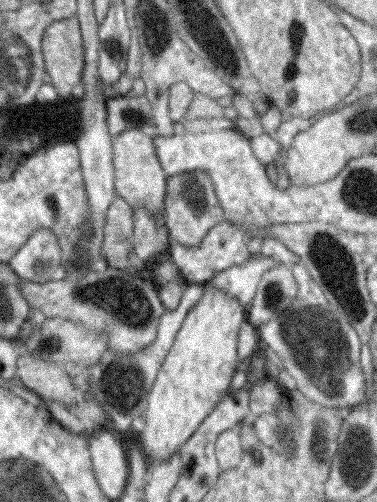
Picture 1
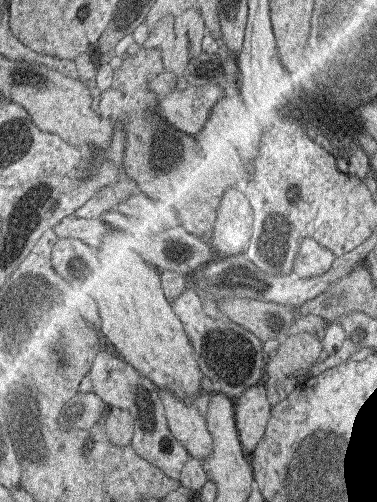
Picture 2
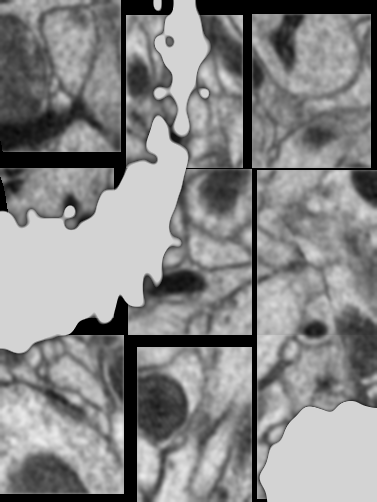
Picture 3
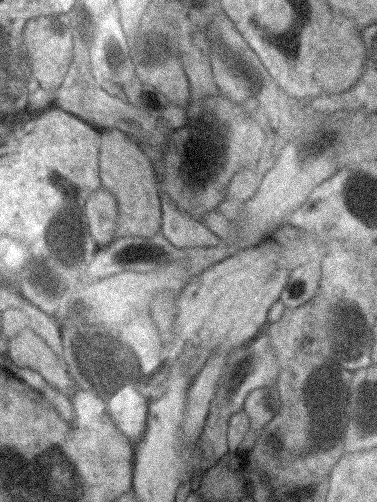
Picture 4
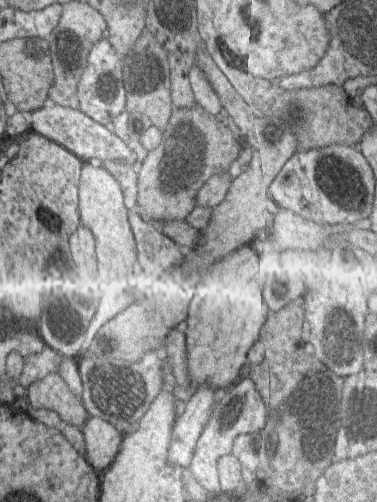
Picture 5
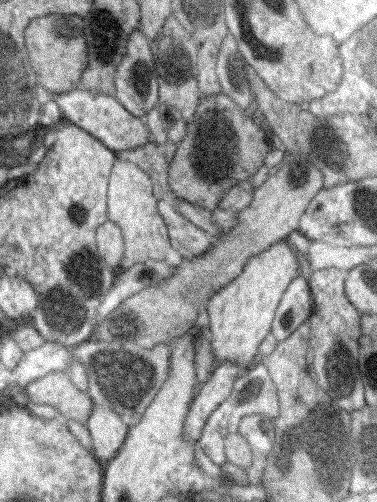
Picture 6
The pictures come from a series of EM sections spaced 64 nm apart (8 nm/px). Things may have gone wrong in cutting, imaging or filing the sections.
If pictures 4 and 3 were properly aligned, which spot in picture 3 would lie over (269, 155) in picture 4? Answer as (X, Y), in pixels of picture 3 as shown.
(272, 145)

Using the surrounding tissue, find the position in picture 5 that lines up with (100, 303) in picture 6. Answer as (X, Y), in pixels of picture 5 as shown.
(95, 316)

